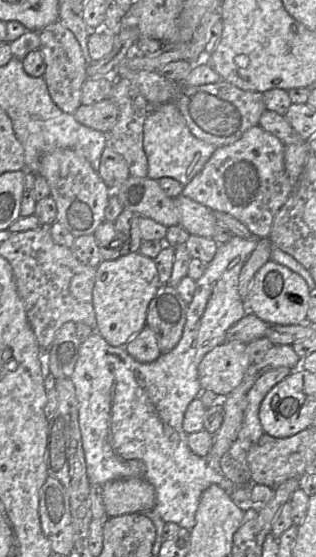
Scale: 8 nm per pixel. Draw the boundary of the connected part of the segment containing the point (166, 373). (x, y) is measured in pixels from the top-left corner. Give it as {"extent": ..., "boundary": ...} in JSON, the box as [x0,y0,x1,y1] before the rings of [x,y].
{"extent":[70,236,258,530],"boundary":[[[233,236],[227,243],[218,244],[218,249],[212,261],[207,264],[203,275],[196,280],[195,292],[192,301],[188,304],[186,323],[184,326],[183,334],[174,349],[170,352],[161,354],[157,360],[151,363],[140,363],[130,356],[124,347],[113,347],[109,345],[103,337],[94,331],[79,347],[79,355],[75,364],[74,370],[70,379],[75,387],[76,398],[78,402],[78,423],[82,439],[82,447],[84,451],[87,476],[90,484],[95,484],[100,487],[107,482],[127,479],[127,478],[142,478],[149,482],[156,492],[156,505],[154,510],[163,519],[165,523],[176,523],[180,528],[191,530],[196,524],[196,512],[203,492],[211,485],[218,485],[228,493],[233,491],[236,486],[232,484],[217,468],[216,463],[212,463],[208,458],[197,456],[191,451],[188,444],[188,434],[183,429],[183,421],[185,412],[189,404],[202,392],[202,387],[198,377],[198,367],[204,356],[213,350],[215,347],[226,342],[226,332],[239,320],[241,320],[248,312],[245,301],[240,297],[238,284],[240,272],[257,246],[258,238],[241,238]]]}

